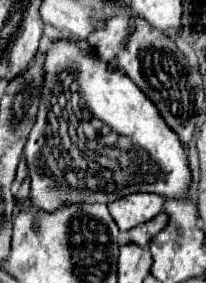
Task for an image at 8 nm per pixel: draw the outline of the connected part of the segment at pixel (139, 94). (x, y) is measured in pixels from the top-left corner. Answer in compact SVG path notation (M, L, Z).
M61 37L51 43L43 63L43 87L37 121L27 137L23 155L31 179L29 203L45 213L55 213L61 205L113 203L131 193L157 193L161 197L183 197L189 187L187 151L179 137L165 125L149 97L121 71L109 69L95 53L83 51L73 37Z

